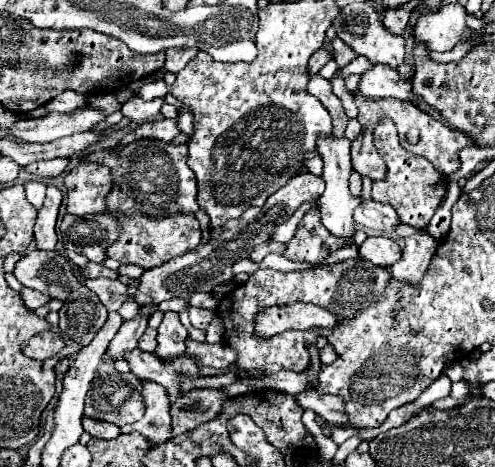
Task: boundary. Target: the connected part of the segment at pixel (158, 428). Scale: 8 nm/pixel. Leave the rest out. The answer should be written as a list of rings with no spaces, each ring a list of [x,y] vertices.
[[[141,380],[143,386],[143,402],[145,402],[145,416],[131,426],[123,426],[123,432],[141,432],[151,444],[163,444],[171,438],[171,414],[169,414],[169,400],[167,392],[159,388],[159,384],[151,380]]]

